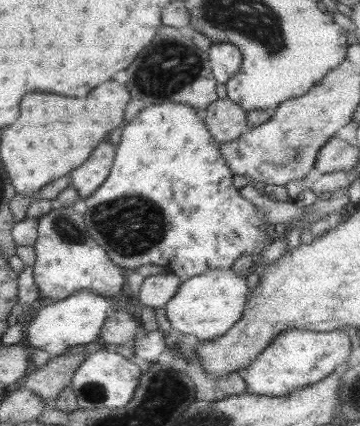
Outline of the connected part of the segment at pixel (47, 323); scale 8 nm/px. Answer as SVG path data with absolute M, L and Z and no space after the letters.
M84 289L71 295L62 301L45 305L37 313L37 317L28 324L25 331L25 342L35 352L45 350L51 357L65 354L67 348L91 341L99 340L101 327L105 319L116 312L117 305L108 299L97 295L91 290Z

